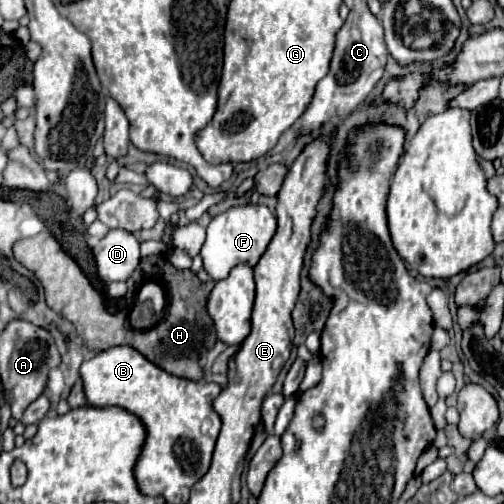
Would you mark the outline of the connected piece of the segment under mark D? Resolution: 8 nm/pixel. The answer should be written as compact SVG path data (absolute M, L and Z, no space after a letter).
M110 230L94 248L96 272L102 282L128 280L140 262L140 244L126 230Z

